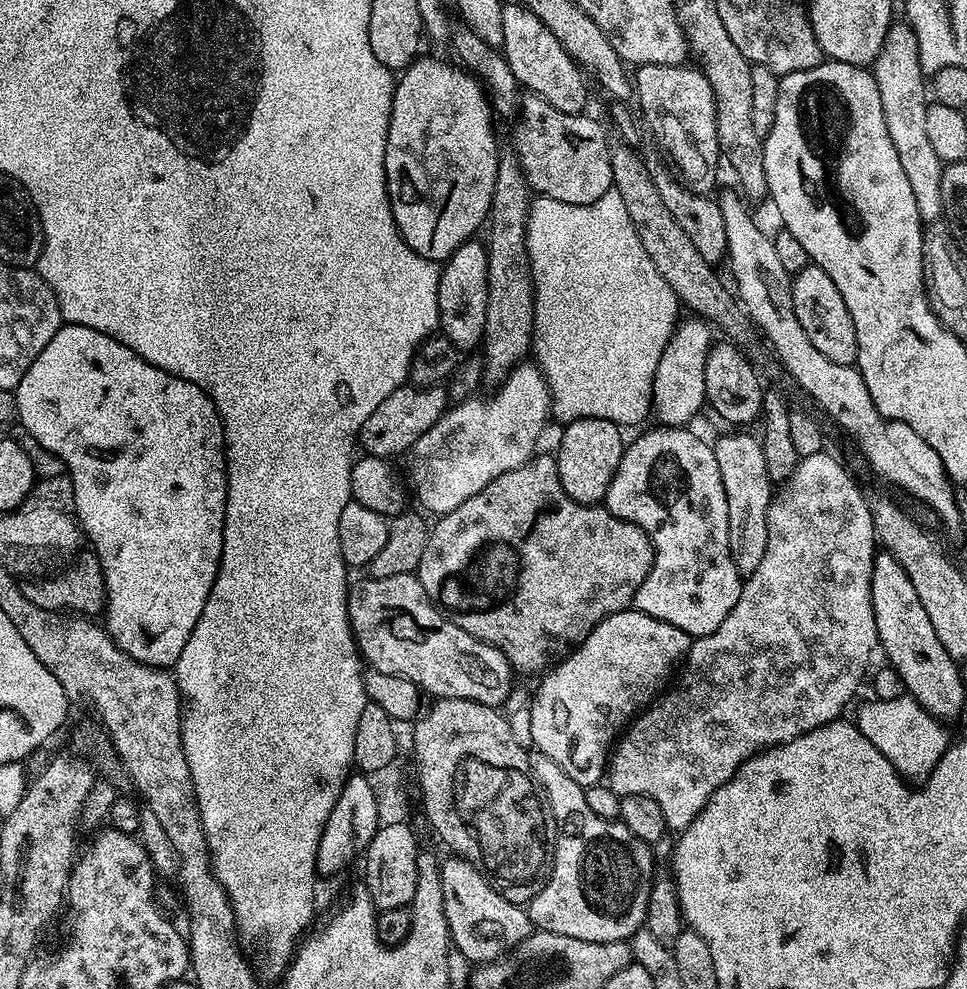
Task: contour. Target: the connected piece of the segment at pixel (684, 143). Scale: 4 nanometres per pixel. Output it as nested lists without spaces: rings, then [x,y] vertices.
[[[641,64],[634,72],[634,96],[644,111],[643,123],[652,131],[655,147],[670,161],[681,184],[692,192],[711,193],[716,163],[722,153],[718,142],[716,99],[699,67],[678,64]]]

